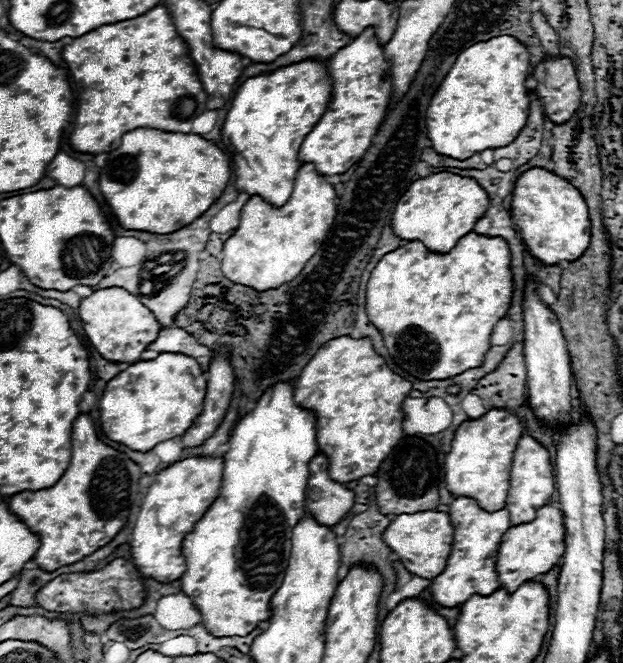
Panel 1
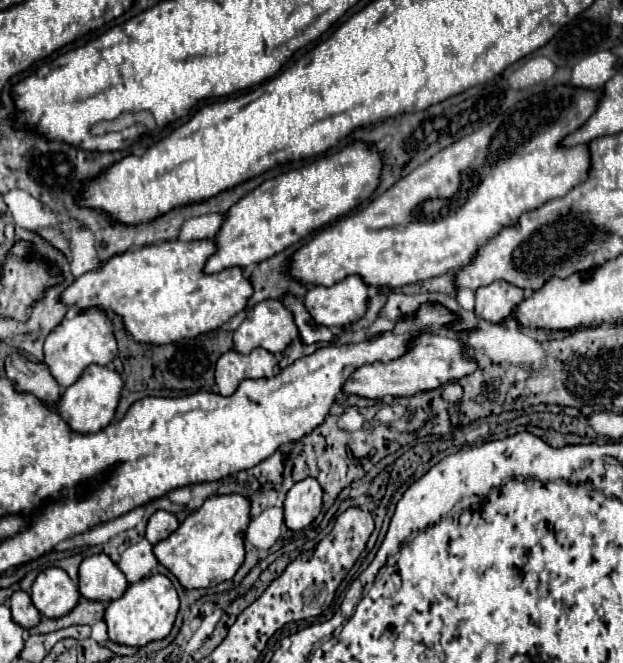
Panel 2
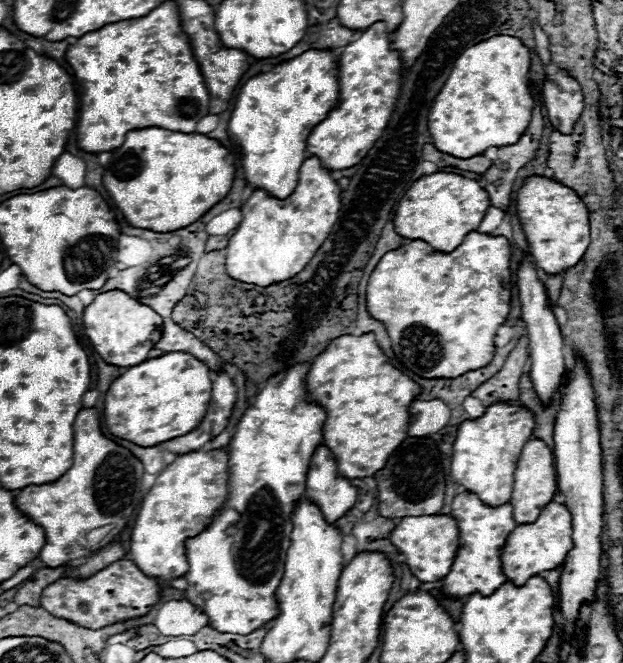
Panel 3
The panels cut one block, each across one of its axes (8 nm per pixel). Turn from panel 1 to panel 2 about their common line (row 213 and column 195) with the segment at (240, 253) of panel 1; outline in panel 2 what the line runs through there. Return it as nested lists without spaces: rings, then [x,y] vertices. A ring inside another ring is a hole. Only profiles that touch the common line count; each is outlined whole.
[[[168,240],[156,246],[144,246],[138,250],[128,250],[122,254],[112,256],[106,260],[98,270],[86,272],[84,276],[76,278],[62,294],[60,302],[68,308],[76,308],[78,312],[86,312],[88,308],[100,308],[102,312],[112,310],[122,318],[126,332],[140,340],[140,344],[172,344],[184,338],[192,338],[204,332],[210,332],[232,316],[246,308],[246,302],[252,294],[250,282],[242,276],[242,268],[226,268],[218,274],[206,276],[202,272],[204,262],[216,252],[214,240],[196,240],[196,242],[182,242],[182,240]]]

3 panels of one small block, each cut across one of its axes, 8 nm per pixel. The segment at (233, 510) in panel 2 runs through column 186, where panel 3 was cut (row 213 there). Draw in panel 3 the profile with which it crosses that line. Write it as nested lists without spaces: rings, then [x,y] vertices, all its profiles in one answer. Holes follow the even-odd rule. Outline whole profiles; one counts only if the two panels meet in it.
[[[528,176],[516,196],[516,212],[526,234],[532,260],[548,274],[562,272],[574,266],[590,244],[590,220],[588,208],[580,204],[580,198],[572,188],[564,188],[558,180],[544,176]]]

